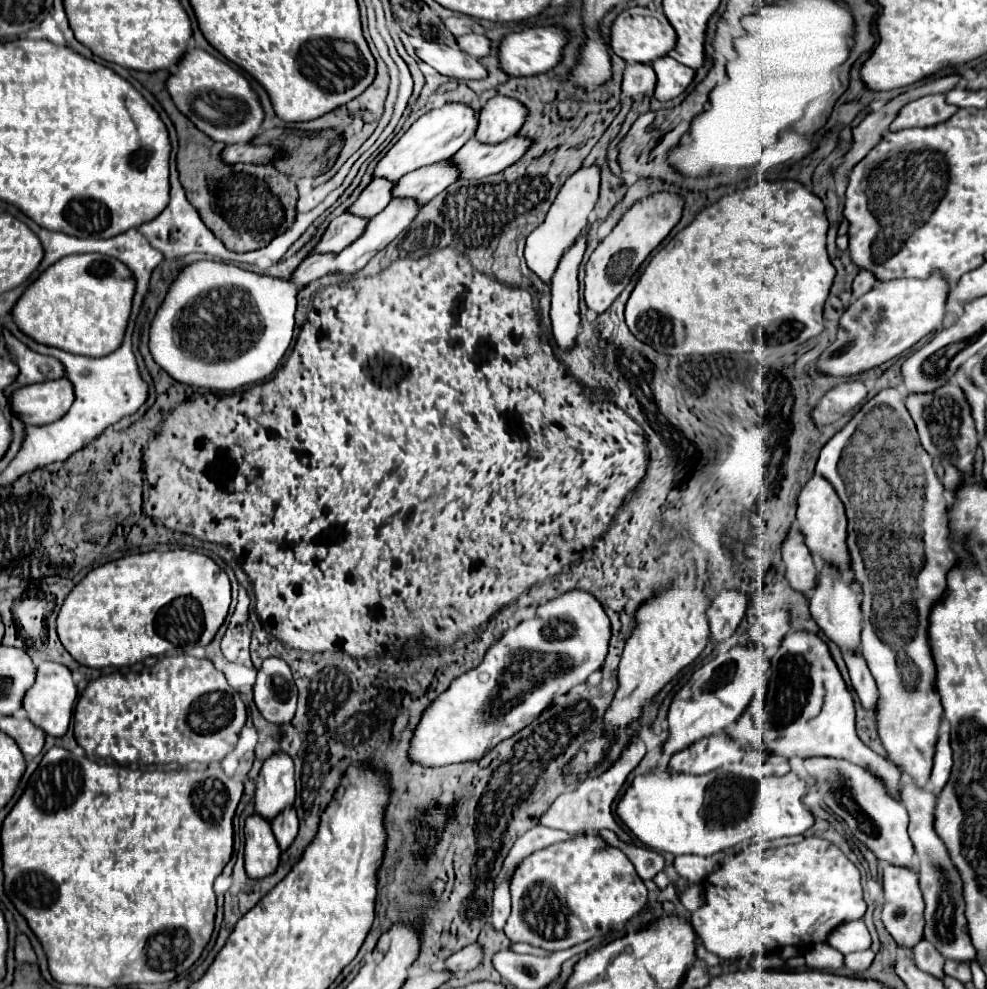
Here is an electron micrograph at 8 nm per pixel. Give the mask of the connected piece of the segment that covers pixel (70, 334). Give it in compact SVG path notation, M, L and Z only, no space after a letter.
M77 254L69 258L61 258L53 266L49 266L15 302L11 316L17 328L33 338L39 344L69 350L71 354L81 356L105 356L117 350L123 340L123 332L127 328L129 312L131 312L131 298L135 292L133 276L129 274L127 266L121 266L115 258L103 254Z

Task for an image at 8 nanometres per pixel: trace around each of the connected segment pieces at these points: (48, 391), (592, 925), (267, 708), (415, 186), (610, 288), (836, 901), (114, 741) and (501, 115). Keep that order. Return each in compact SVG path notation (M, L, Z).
M67 378L23 386L13 390L9 412L25 426L43 426L59 420L73 404L73 388Z
M589 832L569 842L559 842L525 858L511 878L511 916L503 928L511 942L527 942L549 952L565 950L627 922L647 904L647 888L629 858L609 846L601 836Z
M263 660L253 686L253 700L265 720L273 724L291 722L297 708L297 686L285 660Z
M443 160L433 166L415 170L413 174L405 174L405 178L401 178L391 188L391 198L411 198L419 206L423 206L455 180L457 180L457 170L453 168L451 162Z
M661 192L639 200L629 212L623 214L619 224L611 230L611 234L603 238L603 242L595 248L595 252L585 264L585 304L589 310L603 314L613 304L613 300L631 282L631 276L651 254L651 250L657 248L661 240L671 232L671 228L679 222L681 212L681 198L669 192Z
M805 838L801 844L771 848L765 852L745 848L727 858L725 864L705 880L705 894L707 902L691 914L691 920L705 950L725 960L753 956L761 948L770 951L779 946L825 942L831 930L845 920L863 918L867 910L857 866L835 844L823 838Z
M171 656L171 658L159 658L153 666L145 666L141 672L113 672L107 676L99 676L97 680L93 680L91 684L87 684L87 688L81 692L79 702L75 706L75 716L73 716L75 724L75 740L77 744L85 750L85 754L91 760L97 758L113 758L117 764L169 764L169 762L177 762L181 766L187 766L191 762L199 762L199 764L211 764L211 762L221 762L225 758L225 754L229 754L237 740L239 740L239 732L245 726L247 720L247 712L245 712L245 704L241 702L239 694L227 684L225 674L219 672L211 660L203 658L193 658L193 656Z
M495 96L479 110L479 126L475 138L483 144L497 144L517 134L525 120L525 106L513 98Z

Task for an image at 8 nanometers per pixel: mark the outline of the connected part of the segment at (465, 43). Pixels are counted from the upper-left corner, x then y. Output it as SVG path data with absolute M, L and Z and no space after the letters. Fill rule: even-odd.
M465 34L457 38L457 46L461 52L475 56L475 58L483 58L487 54L491 54L491 44L487 42L485 36L479 34Z

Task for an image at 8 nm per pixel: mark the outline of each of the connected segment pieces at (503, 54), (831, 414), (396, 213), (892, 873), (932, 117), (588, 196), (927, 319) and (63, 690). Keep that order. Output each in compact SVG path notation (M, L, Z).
M529 28L523 32L507 34L497 44L499 68L511 78L535 76L535 74L547 72L561 60L561 50L563 50L565 42L567 42L567 34L561 28Z
M847 380L831 388L813 410L813 422L817 426L831 424L843 414L851 412L861 400L865 400L867 388L859 380Z
M391 202L381 214L369 220L363 234L337 254L331 274L355 274L359 272L377 252L381 252L399 232L403 232L419 206L411 202Z
M887 864L883 870L883 890L885 890L885 904L883 904L881 920L883 920L885 928L895 938L897 944L913 948L917 942L921 942L923 928L925 928L925 918L923 918L925 902L923 902L923 894L919 888L917 872L907 866Z
M933 94L923 96L919 100L909 102L901 114L891 122L891 132L899 132L905 128L925 128L925 126L937 126L939 122L945 122L951 118L959 108L945 102L945 94Z
M579 168L569 180L563 184L561 192L557 194L555 202L551 204L547 218L543 224L539 224L529 236L525 244L525 262L547 286L551 284L551 276L559 266L559 260L563 254L575 244L575 240L585 232L589 224L589 214L597 202L599 196L599 168Z
M931 274L929 280L901 278L893 282L875 282L865 296L855 300L843 312L833 344L829 344L817 358L817 370L827 376L849 378L911 350L941 324L947 292L949 286L939 278L939 274Z
M41 662L37 666L35 684L25 692L23 708L27 712L27 718L37 728L45 730L45 734L63 736L69 728L69 722L71 722L71 712L73 712L75 698L77 698L77 686L71 680L69 668L63 666L63 664L57 664L57 662Z

